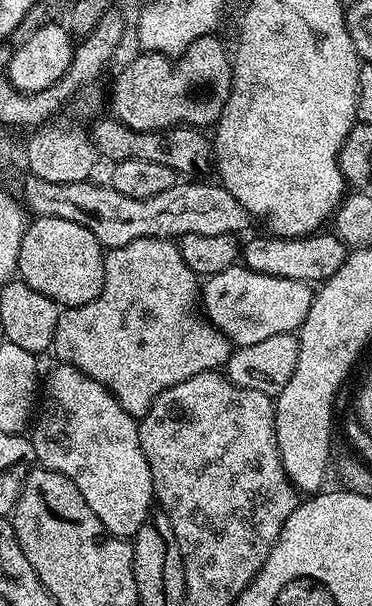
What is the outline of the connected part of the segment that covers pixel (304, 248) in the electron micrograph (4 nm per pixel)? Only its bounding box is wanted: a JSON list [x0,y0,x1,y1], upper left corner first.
[242,234,349,282]

